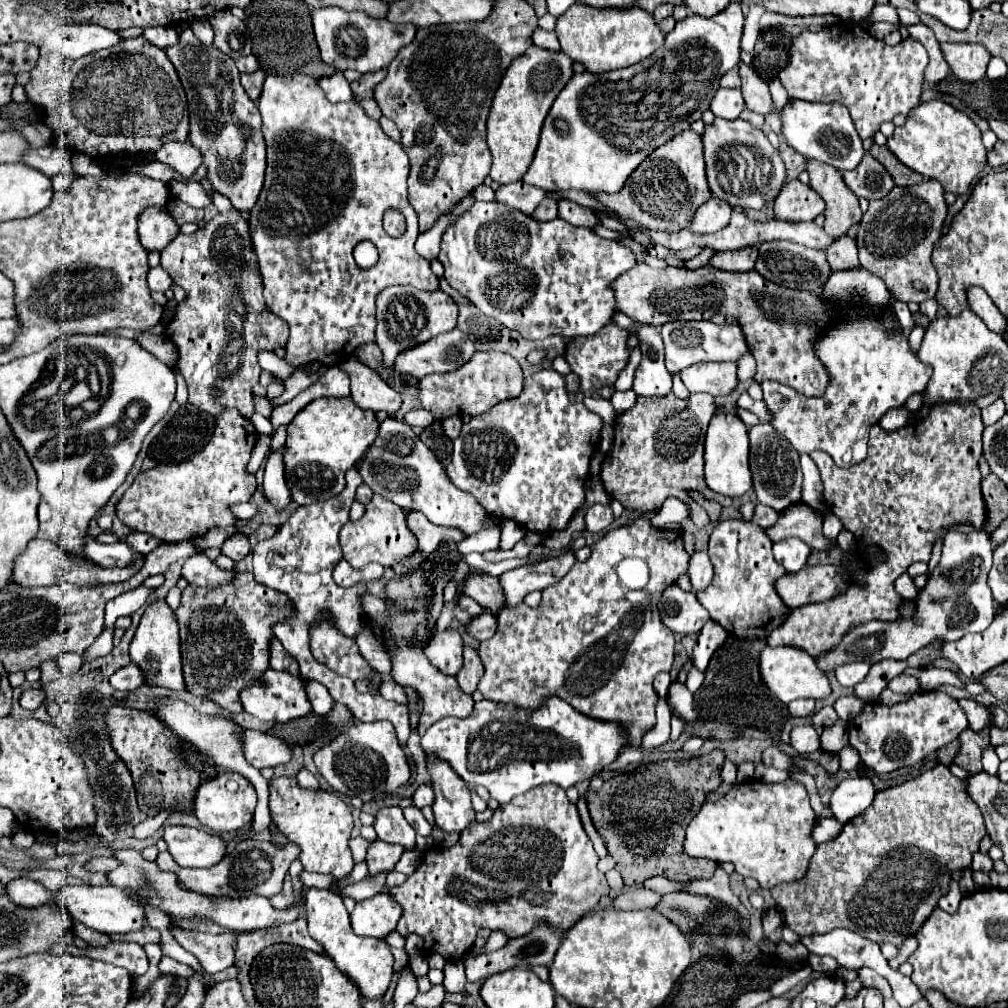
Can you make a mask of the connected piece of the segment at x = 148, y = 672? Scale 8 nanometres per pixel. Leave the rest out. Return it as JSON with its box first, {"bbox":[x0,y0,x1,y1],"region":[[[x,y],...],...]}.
{"bbox":[129,600,185,690],"region":[[[157,600],[145,608],[129,646],[129,658],[143,672],[145,684],[163,686],[169,690],[185,690],[181,670],[181,650],[179,650],[179,626],[173,610],[167,606],[165,600]]]}

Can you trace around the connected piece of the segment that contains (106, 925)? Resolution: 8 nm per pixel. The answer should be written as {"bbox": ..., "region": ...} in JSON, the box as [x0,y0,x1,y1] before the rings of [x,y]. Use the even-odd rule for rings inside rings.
{"bbox":[57,884,145,934],"region":[[[83,884],[83,886],[67,886],[63,892],[57,894],[57,900],[69,910],[69,914],[93,928],[93,930],[99,930],[99,932],[105,932],[105,934],[115,934],[115,932],[137,932],[145,926],[145,912],[139,904],[135,904],[127,892],[115,888],[115,886],[89,886],[89,884]]]}

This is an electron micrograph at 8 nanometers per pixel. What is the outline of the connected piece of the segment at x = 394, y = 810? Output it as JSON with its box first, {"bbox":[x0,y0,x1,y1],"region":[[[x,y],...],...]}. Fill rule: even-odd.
{"bbox":[375,806,415,850],"region":[[[399,806],[381,808],[375,816],[375,830],[377,838],[389,844],[399,844],[405,850],[413,850],[415,846],[415,830],[405,822],[403,810]]]}

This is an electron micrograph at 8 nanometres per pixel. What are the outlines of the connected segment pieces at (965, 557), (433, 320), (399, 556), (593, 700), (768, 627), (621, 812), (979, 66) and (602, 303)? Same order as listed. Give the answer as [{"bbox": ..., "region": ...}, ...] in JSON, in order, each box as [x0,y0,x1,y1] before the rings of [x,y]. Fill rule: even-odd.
[{"bbox":[817,530,995,668],"region":[[[983,530],[973,532],[949,532],[943,538],[941,560],[927,576],[927,584],[915,598],[915,614],[911,618],[899,618],[899,622],[867,622],[849,630],[841,644],[817,658],[819,668],[837,668],[847,662],[879,662],[885,658],[905,660],[933,640],[959,640],[965,634],[983,632],[995,618],[991,588],[987,586],[987,574],[993,566],[991,536]]]},{"bbox":[375,286,457,366],"region":[[[389,286],[377,296],[377,328],[375,328],[375,344],[383,350],[385,364],[391,366],[403,350],[415,348],[437,334],[453,330],[457,324],[457,304],[455,300],[441,292],[425,292],[413,286]]]},{"bbox":[339,494,419,568],"region":[[[377,494],[365,506],[363,518],[359,518],[357,522],[347,522],[341,528],[339,540],[341,540],[343,556],[353,568],[363,568],[371,562],[379,562],[385,568],[391,568],[395,562],[401,562],[405,558],[411,558],[413,554],[419,554],[417,538],[407,526],[405,512],[393,502],[389,502],[387,498],[377,496]]]},{"bbox":[479,516,689,748],"region":[[[639,516],[627,526],[609,530],[591,546],[589,560],[573,564],[555,586],[543,590],[543,600],[537,608],[529,608],[521,602],[497,614],[499,628],[495,636],[479,646],[479,656],[485,664],[485,674],[479,682],[483,698],[535,710],[547,696],[559,696],[583,714],[633,726],[631,746],[637,748],[647,726],[655,724],[657,692],[653,688],[653,678],[673,666],[673,632],[661,622],[657,604],[663,590],[687,572],[687,564],[689,554],[685,552],[681,532],[655,528],[647,516]],[[623,558],[641,558],[651,568],[649,584],[643,590],[625,590],[621,586],[615,568]]]},{"bbox":[697,518,791,638],"region":[[[743,518],[723,520],[711,534],[709,558],[715,574],[707,590],[697,592],[697,600],[703,602],[715,622],[737,638],[767,638],[791,614],[791,608],[783,604],[775,590],[775,582],[787,570],[775,562],[771,546],[765,530]]]},{"bbox":[585,748,725,886],"region":[[[715,748],[707,754],[699,754],[685,760],[659,760],[641,764],[629,772],[621,772],[607,780],[601,790],[587,790],[585,800],[593,818],[593,824],[601,838],[607,844],[609,856],[615,858],[615,868],[621,872],[625,886],[643,886],[647,878],[665,876],[669,880],[691,880],[691,878],[711,878],[717,870],[713,860],[695,860],[683,850],[685,828],[701,810],[709,792],[719,788],[719,772],[725,756],[721,748]]]},{"bbox":[941,42,991,82],"region":[[[947,42],[941,44],[943,56],[951,66],[953,76],[963,82],[977,82],[985,76],[991,54],[985,46],[965,44],[965,42]]]},{"bbox":[439,202,637,340],"region":[[[475,202],[455,218],[441,236],[439,262],[445,268],[447,284],[469,298],[485,316],[517,330],[527,340],[547,336],[589,336],[597,334],[615,314],[615,298],[609,284],[637,264],[629,246],[605,240],[593,230],[571,226],[563,220],[539,222],[501,202]]]}]

